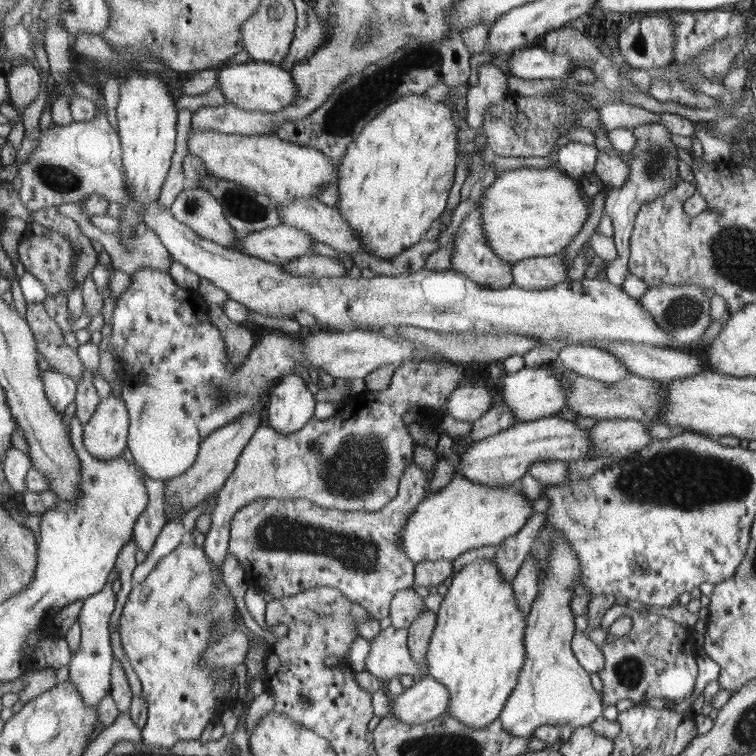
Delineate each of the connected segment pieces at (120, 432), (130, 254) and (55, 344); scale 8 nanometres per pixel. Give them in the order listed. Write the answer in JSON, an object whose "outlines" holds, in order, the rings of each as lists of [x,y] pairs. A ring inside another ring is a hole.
{"outlines":[[[[110,394],[98,404],[88,424],[84,425],[84,448],[95,458],[118,458],[128,445],[129,424],[124,399]]],[[[64,203],[62,205],[57,205],[56,209],[59,211],[59,214],[74,220],[79,225],[81,232],[88,239],[97,241],[102,245],[112,259],[111,264],[114,270],[120,270],[128,275],[132,275],[134,272],[140,271],[141,269],[153,269],[169,273],[169,267],[172,264],[169,262],[169,252],[166,250],[166,246],[161,244],[154,230],[148,228],[140,238],[122,243],[121,239],[116,236],[116,234],[104,233],[98,228],[95,228],[92,222],[85,218],[85,214],[83,214],[79,203]]],[[[28,303],[26,320],[34,332],[37,349],[51,370],[67,374],[76,384],[84,375],[84,366],[74,350],[64,342],[64,336],[58,323],[46,312],[43,303]]]]}

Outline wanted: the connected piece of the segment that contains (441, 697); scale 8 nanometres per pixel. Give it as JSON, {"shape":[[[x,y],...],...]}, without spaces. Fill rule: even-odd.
{"shape":[[[422,676],[390,702],[390,714],[408,725],[423,724],[446,715],[448,702],[448,690],[434,677]]]}

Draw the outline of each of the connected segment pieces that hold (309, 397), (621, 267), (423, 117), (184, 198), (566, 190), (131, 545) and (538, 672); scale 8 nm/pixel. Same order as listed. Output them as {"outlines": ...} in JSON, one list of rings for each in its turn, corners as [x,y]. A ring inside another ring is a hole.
{"outlines":[[[[296,374],[284,376],[270,392],[264,410],[264,423],[270,424],[282,435],[298,432],[314,418],[315,404],[315,394],[301,377]]],[[[658,122],[642,124],[635,128],[637,144],[630,150],[633,155],[628,162],[630,176],[620,188],[610,189],[604,200],[604,211],[613,223],[613,242],[617,250],[617,258],[607,266],[607,279],[622,287],[626,276],[629,274],[629,239],[633,232],[636,214],[639,209],[656,197],[663,196],[676,185],[676,177],[680,175],[678,168],[678,144],[670,140],[670,128]]],[[[408,94],[387,106],[348,144],[338,169],[339,206],[337,212],[355,231],[366,253],[392,259],[422,241],[432,222],[444,212],[454,172],[456,172],[456,126],[448,106],[427,96]]],[[[184,190],[169,207],[176,221],[206,240],[215,241],[227,249],[236,248],[238,234],[231,228],[221,205],[206,190]]],[[[521,167],[502,171],[494,183],[484,190],[481,203],[476,205],[481,209],[484,239],[487,241],[487,246],[494,250],[495,256],[509,263],[510,266],[533,257],[559,256],[566,249],[567,244],[570,244],[572,239],[578,235],[589,216],[588,206],[578,194],[580,179],[576,184],[574,179],[564,170],[557,168]]],[[[132,532],[131,539],[120,550],[113,568],[118,572],[121,589],[116,593],[116,599],[118,602],[116,602],[116,610],[112,612],[112,618],[110,618],[110,625],[112,628],[118,627],[118,624],[120,623],[120,616],[122,614],[122,608],[126,603],[128,594],[133,589],[132,575],[137,565],[135,557],[136,551],[136,541]]],[[[556,534],[554,538],[550,538],[550,541],[552,541],[552,548],[548,554],[548,568],[543,573],[543,590],[532,602],[532,608],[530,608],[527,618],[527,630],[524,635],[527,658],[524,659],[524,666],[520,669],[515,691],[511,693],[507,705],[498,719],[503,730],[520,739],[533,737],[535,730],[544,725],[568,725],[570,728],[588,727],[603,717],[605,707],[599,693],[591,684],[587,669],[579,663],[572,648],[576,627],[571,604],[575,585],[580,582],[580,560],[576,558],[576,552],[570,548],[568,540],[562,534]]]]}

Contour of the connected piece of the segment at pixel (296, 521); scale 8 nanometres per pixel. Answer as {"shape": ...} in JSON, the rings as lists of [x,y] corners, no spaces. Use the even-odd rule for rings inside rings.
{"shape":[[[410,461],[408,467],[403,470],[403,476],[399,479],[401,481],[399,494],[396,498],[392,499],[392,502],[388,503],[388,506],[384,509],[376,512],[368,511],[341,511],[340,509],[331,509],[328,507],[322,507],[308,499],[258,499],[247,504],[246,507],[240,508],[240,510],[235,514],[235,518],[231,520],[231,538],[229,552],[232,556],[238,560],[240,566],[244,566],[245,577],[248,586],[254,586],[255,588],[260,588],[261,590],[268,592],[268,594],[273,594],[274,597],[280,599],[288,596],[294,596],[300,592],[308,591],[310,588],[316,588],[320,586],[328,586],[330,588],[338,588],[340,592],[352,600],[354,604],[360,604],[362,608],[368,610],[370,617],[375,619],[386,618],[391,614],[391,602],[395,598],[396,594],[407,588],[416,588],[416,565],[406,554],[404,550],[400,548],[400,533],[402,533],[402,527],[404,523],[408,523],[408,517],[412,515],[412,511],[416,511],[416,505],[422,503],[424,497],[426,496],[426,491],[424,487],[427,486],[428,474],[426,470],[416,465],[415,461]]]}

